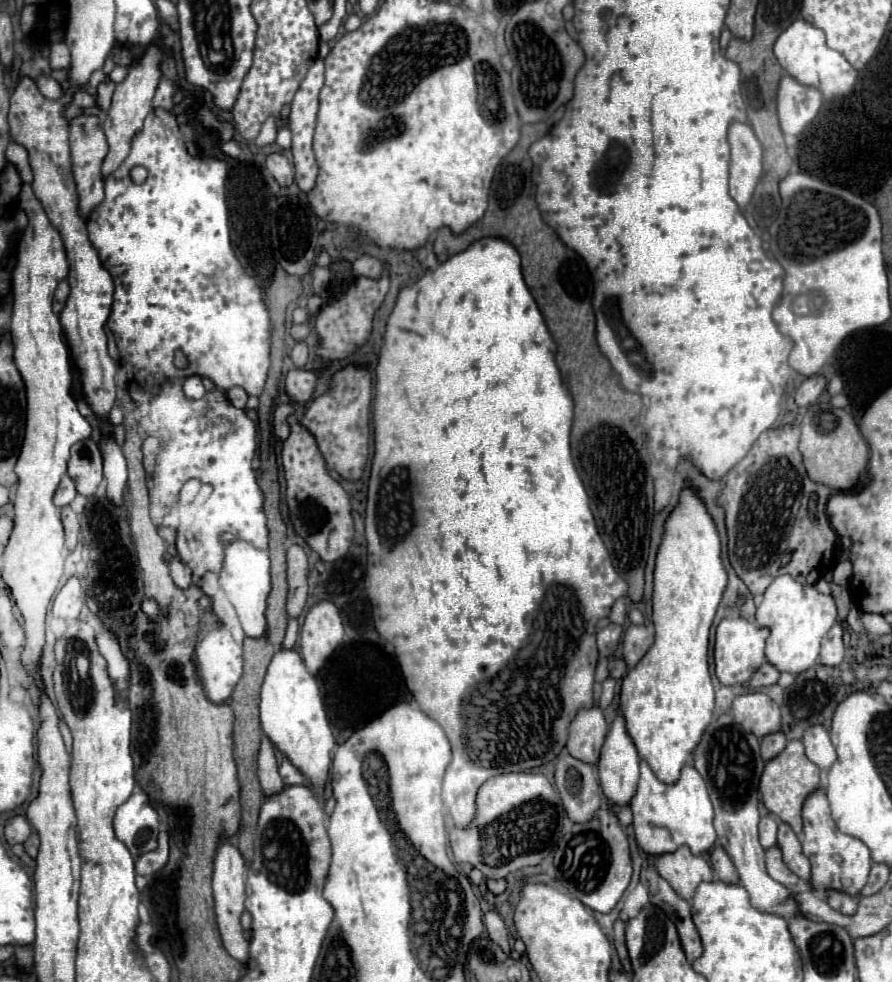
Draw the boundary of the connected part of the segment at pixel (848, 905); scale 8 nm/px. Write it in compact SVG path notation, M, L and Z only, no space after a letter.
M827 891L827 903L843 915L853 915L857 911L857 901L859 901L857 897L851 897L839 891Z

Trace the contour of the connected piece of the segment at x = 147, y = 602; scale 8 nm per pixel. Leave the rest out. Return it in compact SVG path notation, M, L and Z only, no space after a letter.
M143 599L143 613L147 615L149 621L153 623L159 621L159 605L155 603L155 599Z

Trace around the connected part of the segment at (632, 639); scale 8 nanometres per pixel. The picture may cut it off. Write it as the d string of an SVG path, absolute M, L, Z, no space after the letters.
M627 625L623 637L623 659L631 667L639 663L639 659L649 651L653 643L653 633L645 625Z

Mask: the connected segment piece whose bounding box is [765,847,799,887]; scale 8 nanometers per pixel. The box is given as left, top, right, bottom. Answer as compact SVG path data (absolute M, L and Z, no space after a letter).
M771 847L771 849L767 849L767 853L765 853L767 857L767 873L775 879L775 881L779 881L779 883L783 883L783 885L787 885L787 887L793 887L797 881L799 881L799 877L783 863L783 857L781 857L781 851L779 851L779 847Z

